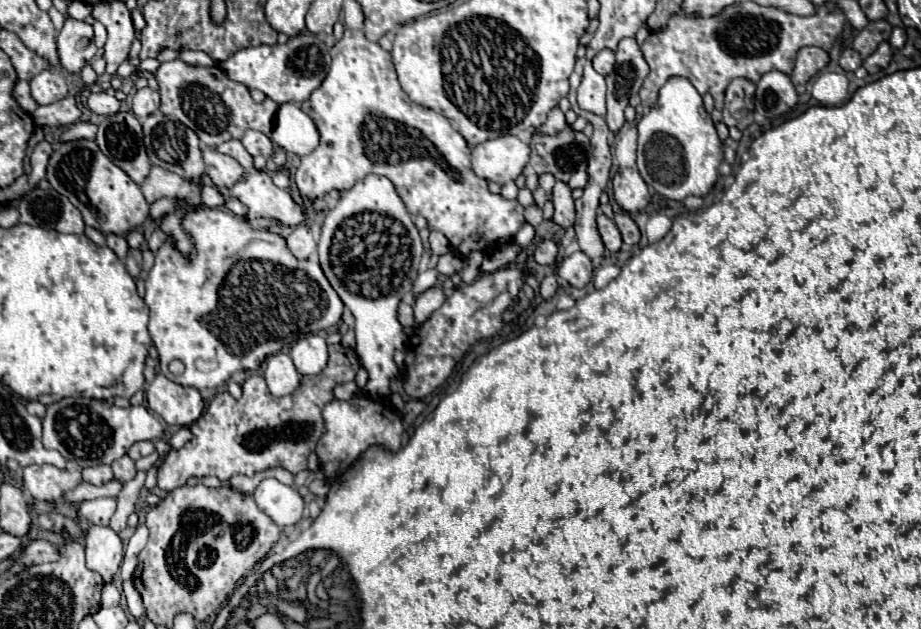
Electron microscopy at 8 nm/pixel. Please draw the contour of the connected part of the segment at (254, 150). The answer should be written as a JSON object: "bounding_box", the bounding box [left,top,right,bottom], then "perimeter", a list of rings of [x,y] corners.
{"bounding_box":[241,130,273,158],"perimeter":[[[255,130],[245,132],[245,136],[241,138],[241,144],[247,148],[247,152],[251,156],[259,156],[261,154],[261,156],[269,158],[271,152],[273,152],[273,144],[263,132],[255,132]]]}

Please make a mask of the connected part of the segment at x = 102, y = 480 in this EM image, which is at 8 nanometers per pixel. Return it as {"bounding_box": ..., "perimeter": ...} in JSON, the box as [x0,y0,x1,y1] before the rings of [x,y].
{"bounding_box":[83,466,113,486],"perimeter":[[[95,466],[95,468],[85,468],[83,470],[83,480],[93,484],[93,486],[103,486],[113,480],[111,466]]]}

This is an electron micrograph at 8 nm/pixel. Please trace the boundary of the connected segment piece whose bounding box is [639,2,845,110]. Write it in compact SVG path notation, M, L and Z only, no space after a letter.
M755 2L733 4L717 18L691 18L685 14L671 16L667 26L653 32L641 46L643 58L649 64L649 74L639 90L643 106L653 108L659 90L671 76L687 78L699 94L711 94L715 108L723 110L725 88L733 78L749 78L757 82L765 72L779 70L791 74L795 54L801 46L819 46L829 50L835 38L843 32L845 14L835 2L817 6L813 16L795 16L781 8L761 6Z

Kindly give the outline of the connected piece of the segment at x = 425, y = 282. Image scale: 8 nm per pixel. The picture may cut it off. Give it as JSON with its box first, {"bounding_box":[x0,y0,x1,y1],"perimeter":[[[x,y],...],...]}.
{"bounding_box":[413,268,437,294],"perimeter":[[[431,268],[431,270],[423,270],[417,280],[413,282],[413,294],[421,294],[429,288],[433,288],[437,284],[437,270]]]}

